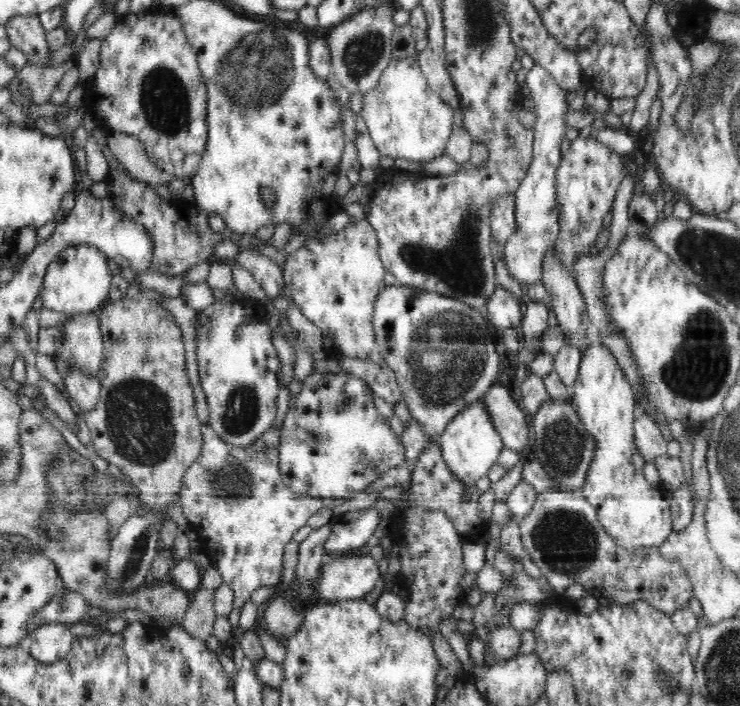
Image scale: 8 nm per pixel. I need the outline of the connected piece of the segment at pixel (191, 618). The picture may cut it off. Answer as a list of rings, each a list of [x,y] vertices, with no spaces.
[[[198,588],[188,605],[181,625],[190,633],[190,637],[206,641],[213,634],[213,624],[217,617],[214,608],[214,592]]]

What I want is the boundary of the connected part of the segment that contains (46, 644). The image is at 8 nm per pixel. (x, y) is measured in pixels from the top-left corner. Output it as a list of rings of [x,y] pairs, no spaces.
[[[62,623],[43,624],[24,638],[29,654],[42,664],[50,665],[63,660],[75,642],[68,625]]]

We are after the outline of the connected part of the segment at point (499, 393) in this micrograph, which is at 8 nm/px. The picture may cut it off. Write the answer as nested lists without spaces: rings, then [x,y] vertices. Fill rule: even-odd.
[[[491,386],[484,396],[484,405],[504,446],[523,455],[529,451],[532,443],[530,419],[524,416],[524,411],[514,402],[510,390],[504,386]]]

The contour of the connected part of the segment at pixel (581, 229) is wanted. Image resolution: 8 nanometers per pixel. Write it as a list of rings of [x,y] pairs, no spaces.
[[[578,135],[572,140],[566,153],[561,153],[557,170],[557,204],[560,234],[554,249],[558,251],[562,263],[573,272],[575,258],[590,252],[592,244],[602,233],[602,219],[612,210],[617,190],[627,176],[624,157],[610,150],[592,136]]]

